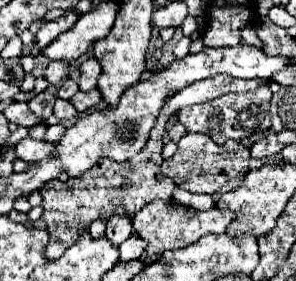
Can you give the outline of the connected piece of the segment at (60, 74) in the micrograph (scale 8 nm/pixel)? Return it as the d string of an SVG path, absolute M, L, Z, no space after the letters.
M53 60L53 62L45 68L43 76L49 80L51 86L59 86L59 84L69 76L69 62L67 62L67 60Z

